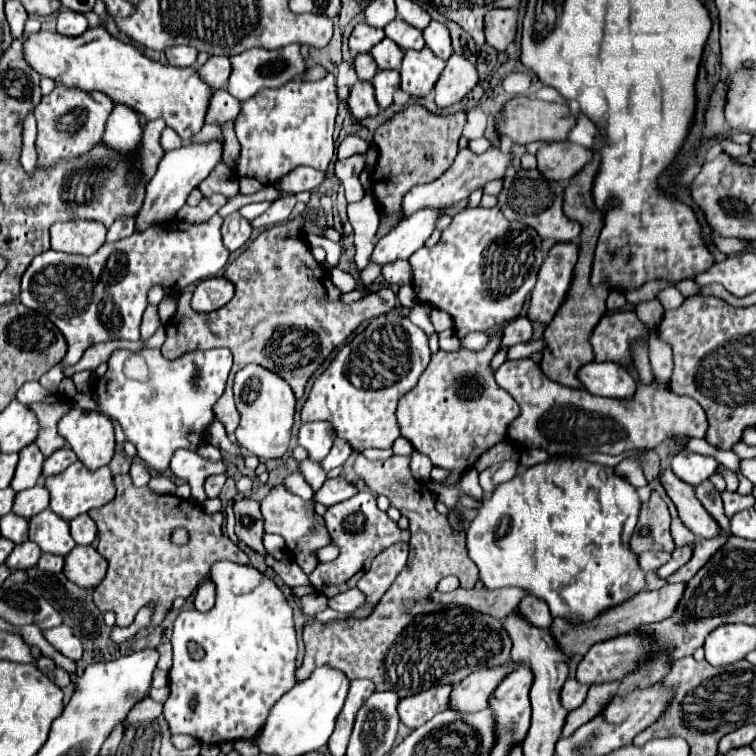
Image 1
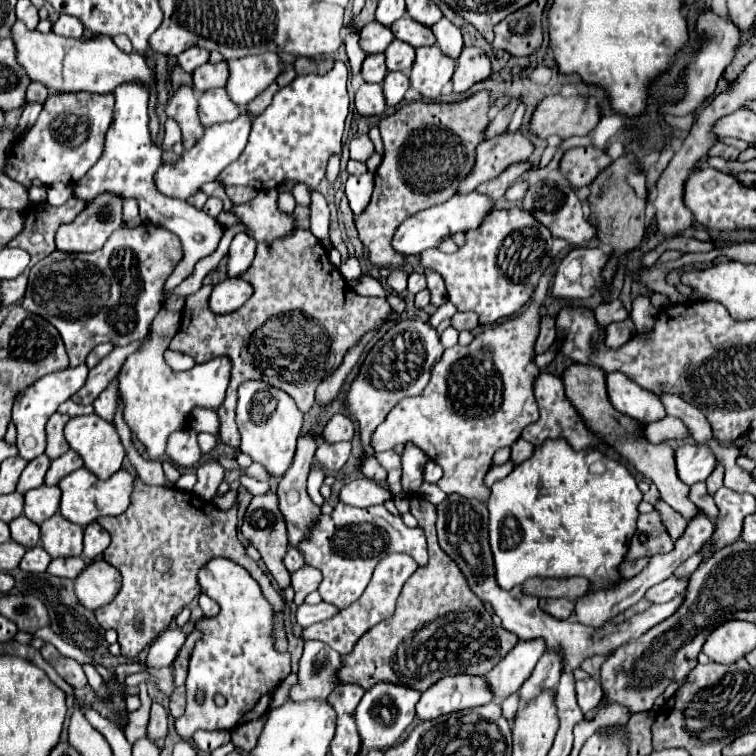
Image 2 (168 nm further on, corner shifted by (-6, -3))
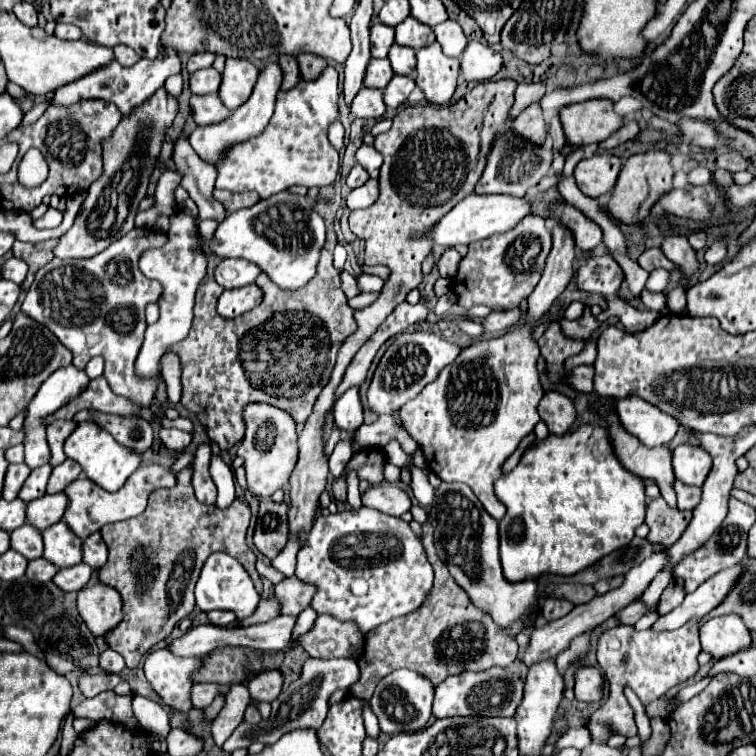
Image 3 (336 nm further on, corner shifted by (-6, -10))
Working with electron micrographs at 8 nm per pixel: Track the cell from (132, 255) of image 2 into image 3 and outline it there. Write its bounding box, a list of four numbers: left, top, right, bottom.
[21,227,167,405]

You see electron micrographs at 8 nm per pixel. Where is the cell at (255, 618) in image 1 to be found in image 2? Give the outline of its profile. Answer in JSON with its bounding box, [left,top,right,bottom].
[173,558,291,740]

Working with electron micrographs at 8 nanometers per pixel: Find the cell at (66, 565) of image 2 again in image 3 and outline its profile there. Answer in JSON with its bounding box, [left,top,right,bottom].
[53,563,91,591]

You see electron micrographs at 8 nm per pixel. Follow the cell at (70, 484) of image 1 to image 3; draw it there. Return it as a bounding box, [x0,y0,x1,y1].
[65,465,177,539]

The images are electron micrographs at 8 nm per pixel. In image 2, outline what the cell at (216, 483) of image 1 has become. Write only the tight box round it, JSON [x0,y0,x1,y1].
[193,458,225,500]

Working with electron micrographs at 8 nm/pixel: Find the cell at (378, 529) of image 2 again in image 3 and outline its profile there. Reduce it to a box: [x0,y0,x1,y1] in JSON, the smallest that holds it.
[295,507,433,635]

